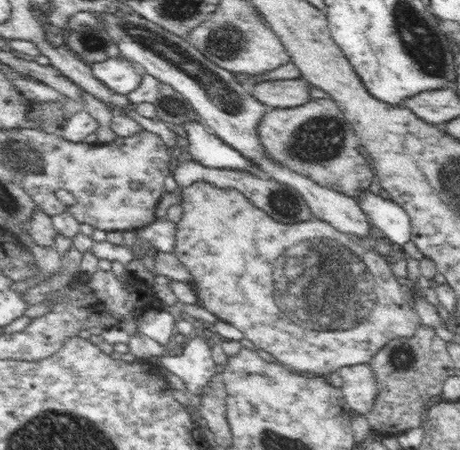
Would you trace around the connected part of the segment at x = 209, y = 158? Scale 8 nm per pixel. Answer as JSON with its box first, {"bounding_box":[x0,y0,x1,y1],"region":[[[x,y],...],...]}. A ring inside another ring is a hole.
{"bounding_box":[183,121,263,176],"region":[[[201,121],[185,123],[183,128],[187,131],[189,146],[186,150],[190,160],[210,168],[233,169],[233,171],[248,171],[257,176],[263,175],[249,159],[224,143]]]}

